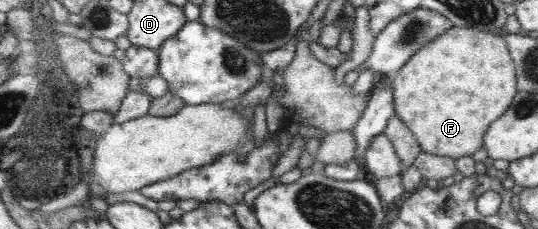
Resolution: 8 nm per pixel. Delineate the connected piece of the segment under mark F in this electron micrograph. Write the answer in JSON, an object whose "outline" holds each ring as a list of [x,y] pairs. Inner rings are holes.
{"outline":[[[454,26],[414,52],[408,62],[392,75],[391,87],[395,115],[408,126],[421,149],[428,154],[455,159],[472,156],[483,147],[486,129],[508,110],[519,91],[515,64],[503,36]]]}

